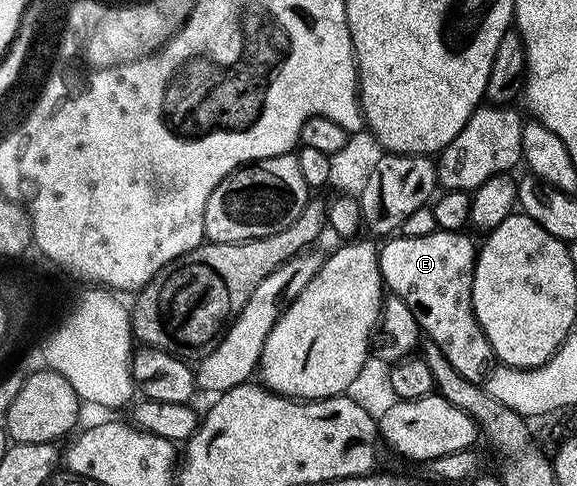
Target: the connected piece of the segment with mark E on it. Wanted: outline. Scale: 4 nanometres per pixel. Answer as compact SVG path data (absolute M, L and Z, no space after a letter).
M436 230L426 237L408 238L396 235L385 240L379 248L378 264L385 288L398 295L416 317L423 334L437 343L460 376L481 384L487 377L493 360L493 351L476 321L472 305L472 281L477 248L465 232Z

